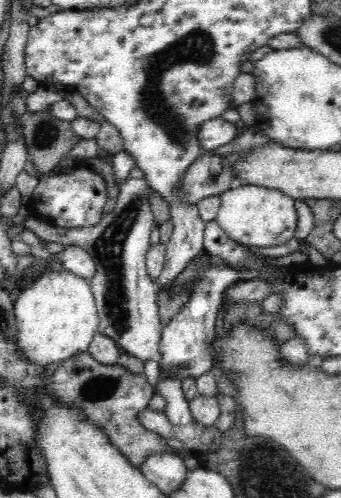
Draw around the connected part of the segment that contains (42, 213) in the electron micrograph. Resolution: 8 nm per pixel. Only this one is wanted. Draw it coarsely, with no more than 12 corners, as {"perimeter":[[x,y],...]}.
{"perimeter":[[90,166],[42,175],[26,207],[60,229],[96,227],[106,181]]}

